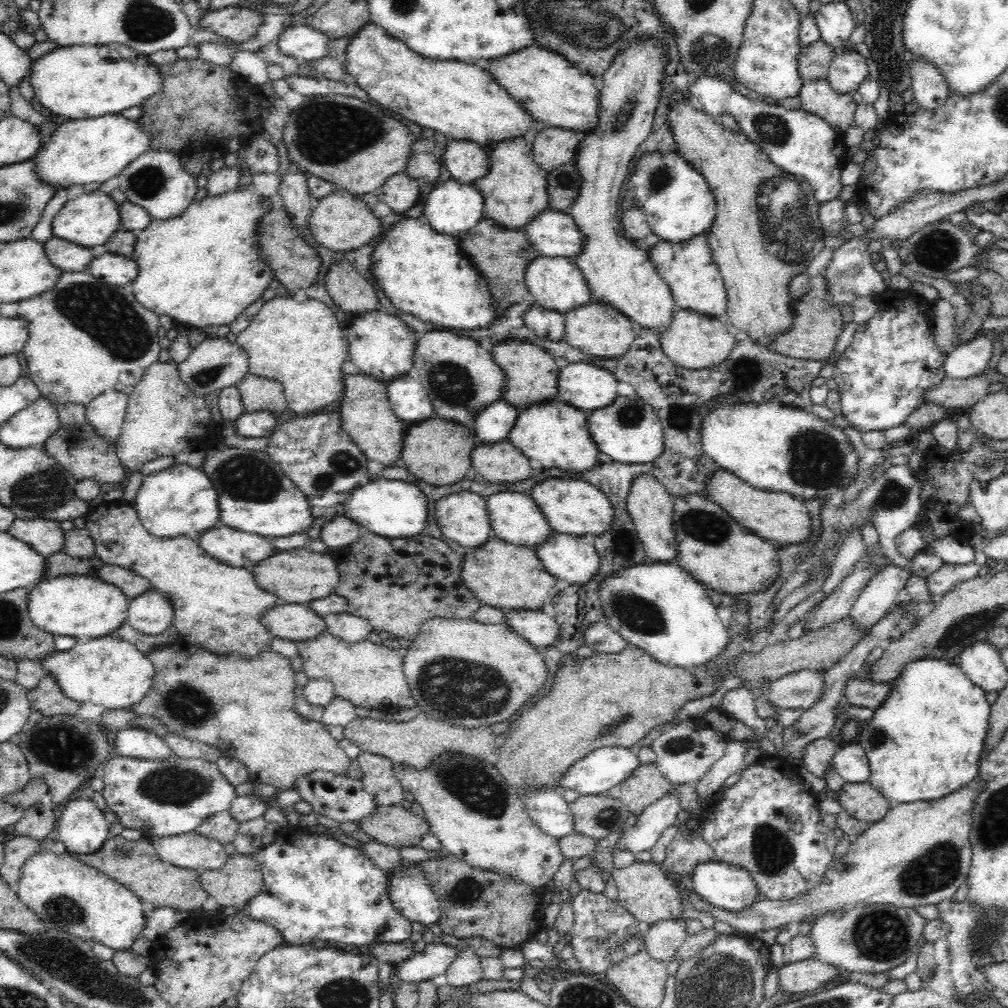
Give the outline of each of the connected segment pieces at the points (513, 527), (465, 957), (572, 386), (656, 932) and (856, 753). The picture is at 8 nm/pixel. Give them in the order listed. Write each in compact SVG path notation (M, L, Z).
M502 490L502 492L486 496L484 500L487 501L492 536L506 541L508 544L528 545L534 548L538 544L543 544L544 540L547 540L548 536L553 534L553 531L548 527L548 521L544 519L543 512L540 511L540 507L528 494Z
M444 933L437 937L436 941L462 948L461 954L454 959L445 974L450 986L462 988L462 986L470 986L483 979L481 961L478 961L472 948L462 943L459 938L444 935Z
M584 362L561 368L557 381L556 399L585 412L608 406L616 399L615 376Z
M681 919L644 925L644 950L654 960L669 963L672 954L688 936L686 922Z
M858 742L838 747L831 764L846 783L866 783L869 780L868 761Z

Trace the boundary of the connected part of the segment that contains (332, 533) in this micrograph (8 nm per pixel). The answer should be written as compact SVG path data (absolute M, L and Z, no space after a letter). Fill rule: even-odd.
M337 513L332 519L324 522L313 532L314 538L322 541L326 545L325 552L330 552L334 548L348 546L352 544L358 534L360 527L355 522L348 519L341 513Z

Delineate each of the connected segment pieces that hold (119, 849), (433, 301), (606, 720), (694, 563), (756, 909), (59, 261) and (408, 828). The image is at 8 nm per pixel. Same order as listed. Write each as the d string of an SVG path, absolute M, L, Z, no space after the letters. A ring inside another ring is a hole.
M115 835L108 837L103 846L93 854L70 853L65 848L63 855L73 856L84 864L103 872L130 889L142 901L153 904L154 908L170 907L176 911L192 913L211 904L208 893L200 884L199 873L164 863L149 839L128 841L120 835Z
M419 216L406 217L392 224L371 252L370 265L372 276L390 303L424 322L446 328L476 330L486 328L496 318L492 295L460 249L457 238L436 232Z
M735 601L729 608L732 615L726 627L728 644L724 646L720 654L695 667L666 666L645 650L632 645L622 648L616 654L594 652L587 658L580 658L575 652L564 654L551 678L552 688L511 724L509 737L498 748L500 757L495 767L500 771L506 783L516 788L520 798L525 794L524 786L540 785L545 788L558 789L560 775L563 775L568 768L572 767L572 764L579 762L589 752L614 745L634 749L635 742L644 738L655 726L672 720L686 702L714 694L723 681L719 680L715 674L732 659L737 659L744 653L742 643L748 641L749 606Z
M700 494L676 496L673 500L673 526L676 539L676 559L684 570L722 594L760 593L777 579L778 555L772 542L756 536L740 526L720 505Z
M977 777L964 788L952 795L944 796L940 800L893 804L883 820L869 824L862 836L853 839L850 851L840 860L844 871L834 872L830 868L816 888L812 888L805 895L795 899L785 901L757 899L740 911L728 911L714 907L689 889L684 889L684 897L681 897L680 894L680 900L687 900L684 908L692 908L702 914L707 914L713 917L715 922L724 922L727 928L743 934L778 929L785 925L789 926L790 922L800 924L809 917L814 920L820 914L832 911L834 908L852 910L852 908L866 906L866 904L892 904L896 907L906 908L924 906L924 904L935 905L954 896L960 884L967 880L974 852L972 843L969 841L970 832L972 832L973 808L976 806L978 796L984 790L985 784Z
M51 236L42 244L44 253L48 256L48 261L63 272L87 271L90 260L97 254L96 249L84 248L54 236Z
M380 806L357 826L370 840L396 850L419 847L420 838L429 829L426 819L421 820L401 806Z

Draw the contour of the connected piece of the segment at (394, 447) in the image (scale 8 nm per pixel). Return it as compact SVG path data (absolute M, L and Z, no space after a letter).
M363 373L345 374L338 411L341 427L350 436L352 442L360 448L364 456L368 460L376 460L388 467L395 466L400 459L407 424L401 421L390 408L386 388L387 384L375 377Z

